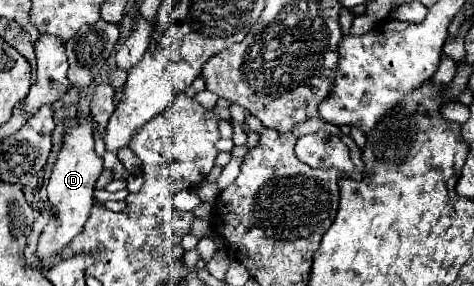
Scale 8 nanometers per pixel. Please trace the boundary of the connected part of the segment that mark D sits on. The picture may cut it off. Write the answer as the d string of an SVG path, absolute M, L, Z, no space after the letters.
M83 117L83 119L85 121L81 121L81 125L77 129L73 129L71 133L65 135L63 147L57 155L57 161L53 165L53 171L51 171L51 177L47 183L47 195L49 195L49 201L55 205L57 215L43 229L43 235L39 239L39 249L37 249L39 259L57 257L61 253L61 249L65 249L65 245L69 245L69 241L73 241L73 237L81 233L81 229L85 227L85 221L93 209L93 203L95 203L95 197L93 197L95 181L97 181L99 173L103 171L103 159L97 157L97 153L93 149L93 131L91 131L89 117Z

